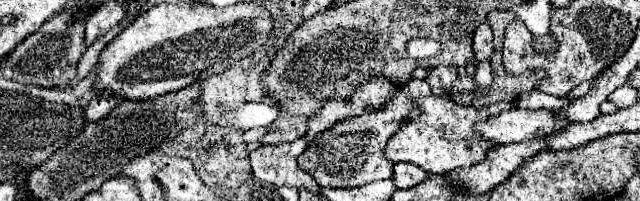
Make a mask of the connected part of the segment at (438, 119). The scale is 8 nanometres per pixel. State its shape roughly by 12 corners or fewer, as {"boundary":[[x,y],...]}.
{"boundary":[[449,96],[417,98],[383,156],[427,174],[473,164],[493,144],[473,140],[483,108]]}

